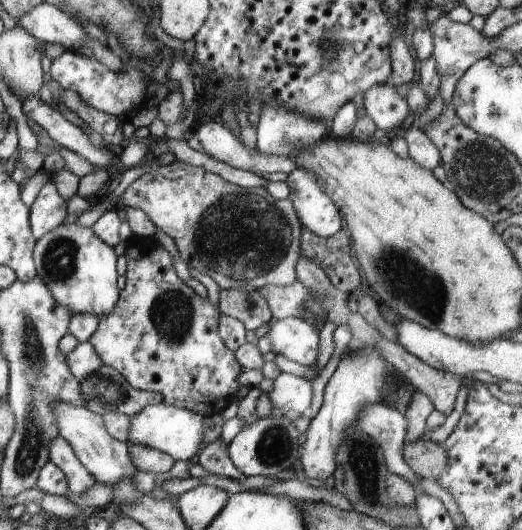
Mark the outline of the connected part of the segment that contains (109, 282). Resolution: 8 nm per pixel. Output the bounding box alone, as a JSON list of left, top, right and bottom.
[33,222,120,317]

